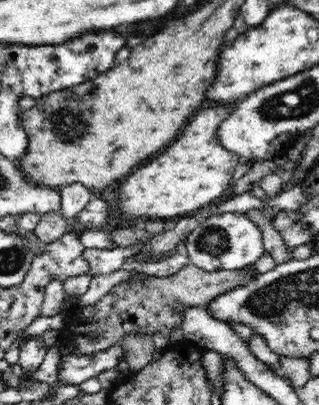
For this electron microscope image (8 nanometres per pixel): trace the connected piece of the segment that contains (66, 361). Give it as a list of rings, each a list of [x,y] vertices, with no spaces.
[[[115,343],[108,350],[89,356],[70,354],[63,356],[58,368],[58,378],[69,384],[81,384],[89,378],[95,378],[106,370],[117,368],[120,359],[126,358],[126,351],[120,343]]]

